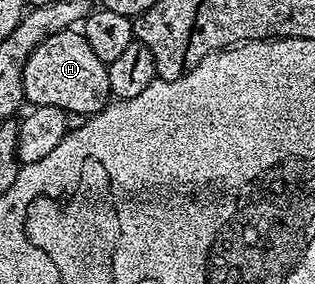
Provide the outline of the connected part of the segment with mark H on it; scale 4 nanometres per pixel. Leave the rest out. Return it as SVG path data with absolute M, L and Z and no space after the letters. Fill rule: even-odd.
M81 31L57 32L44 38L44 42L40 42L40 46L36 46L30 52L28 62L22 67L22 94L31 105L56 106L67 114L74 115L75 112L78 118L89 118L111 103L110 69L104 62L100 62L100 58L96 58L95 52L88 47Z

